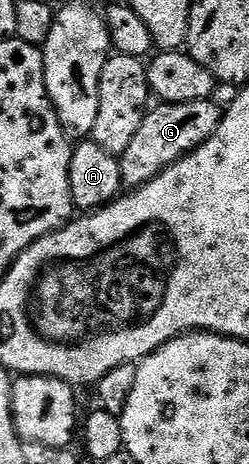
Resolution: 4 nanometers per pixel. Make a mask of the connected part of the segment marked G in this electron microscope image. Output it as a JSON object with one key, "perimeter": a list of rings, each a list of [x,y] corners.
{"perimeter":[[[211,99],[185,103],[160,103],[153,106],[145,114],[142,129],[134,133],[130,149],[126,149],[126,153],[119,156],[123,186],[128,189],[141,187],[167,167],[173,167],[177,161],[197,151],[216,132],[221,118],[221,104],[214,103]]]}

